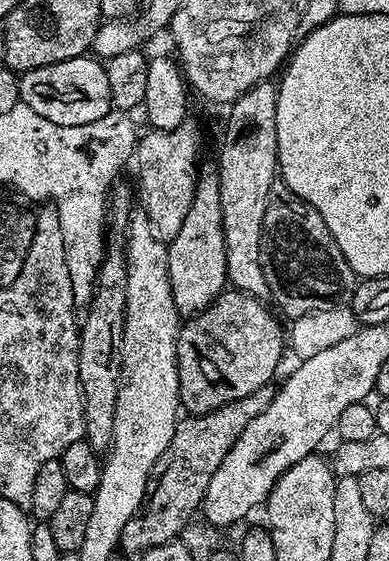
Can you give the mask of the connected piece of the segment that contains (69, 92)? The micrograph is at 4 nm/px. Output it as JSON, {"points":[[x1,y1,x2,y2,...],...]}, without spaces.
{"points":[[88,54,36,67,20,76,20,101,47,121,60,126,80,126,105,117,112,107,110,82,104,64]]}

